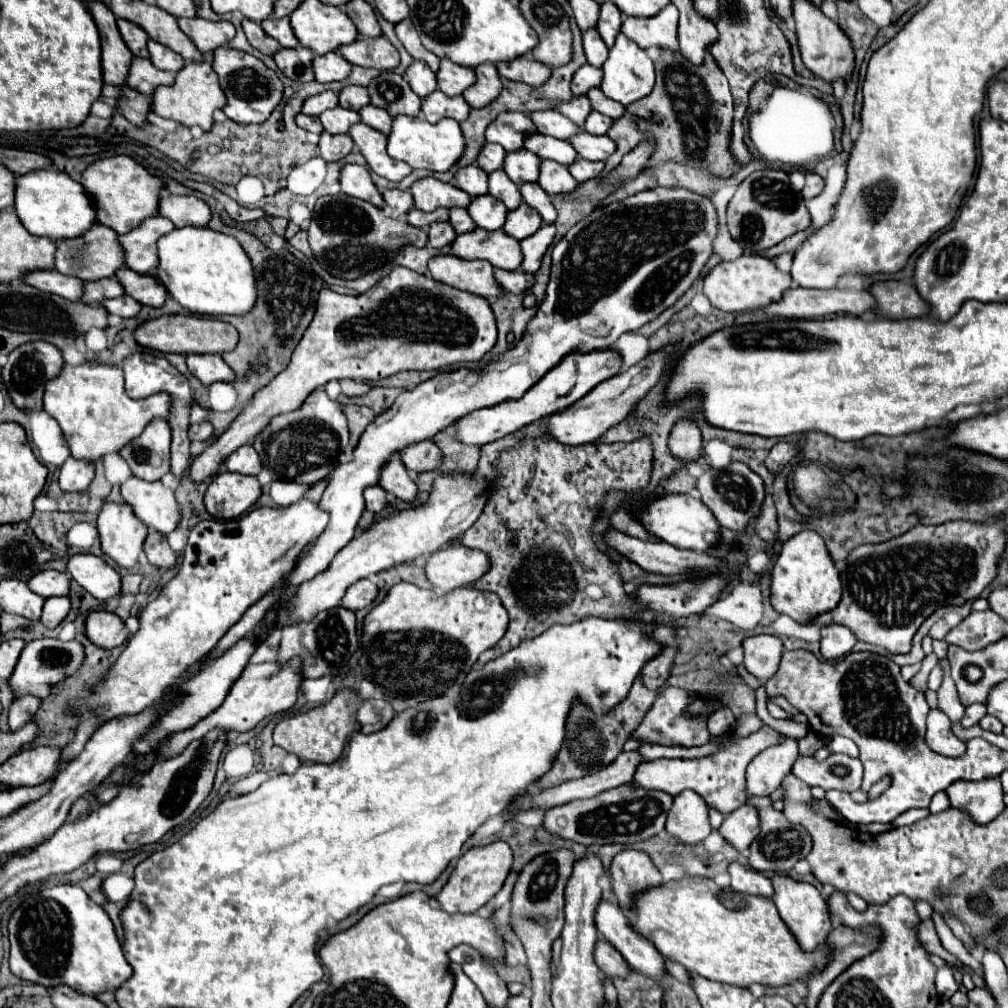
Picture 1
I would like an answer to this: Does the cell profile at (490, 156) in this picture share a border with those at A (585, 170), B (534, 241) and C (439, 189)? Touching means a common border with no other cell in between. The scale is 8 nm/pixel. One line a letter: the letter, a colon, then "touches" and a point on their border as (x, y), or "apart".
A: apart
B: apart
C: apart

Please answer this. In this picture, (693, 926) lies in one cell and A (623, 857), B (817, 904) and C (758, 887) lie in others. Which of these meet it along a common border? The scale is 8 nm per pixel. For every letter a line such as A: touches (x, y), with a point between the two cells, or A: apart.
A: touches (644, 890)
B: touches (791, 932)
C: touches (748, 894)

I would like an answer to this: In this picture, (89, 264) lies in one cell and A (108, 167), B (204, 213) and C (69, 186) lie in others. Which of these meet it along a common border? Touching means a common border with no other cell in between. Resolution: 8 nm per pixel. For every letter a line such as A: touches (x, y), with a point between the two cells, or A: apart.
A: touches (108, 227)
B: apart
C: touches (79, 236)

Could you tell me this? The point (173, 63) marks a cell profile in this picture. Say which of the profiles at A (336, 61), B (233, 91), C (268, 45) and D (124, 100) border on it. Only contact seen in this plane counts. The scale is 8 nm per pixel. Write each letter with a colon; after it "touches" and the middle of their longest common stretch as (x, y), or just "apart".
A: apart
B: apart
C: apart
D: apart

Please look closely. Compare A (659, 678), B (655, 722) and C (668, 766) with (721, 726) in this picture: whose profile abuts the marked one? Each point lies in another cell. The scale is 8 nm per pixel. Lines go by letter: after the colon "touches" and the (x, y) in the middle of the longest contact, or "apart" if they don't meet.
A: apart
B: touches (707, 728)
C: touches (723, 735)

